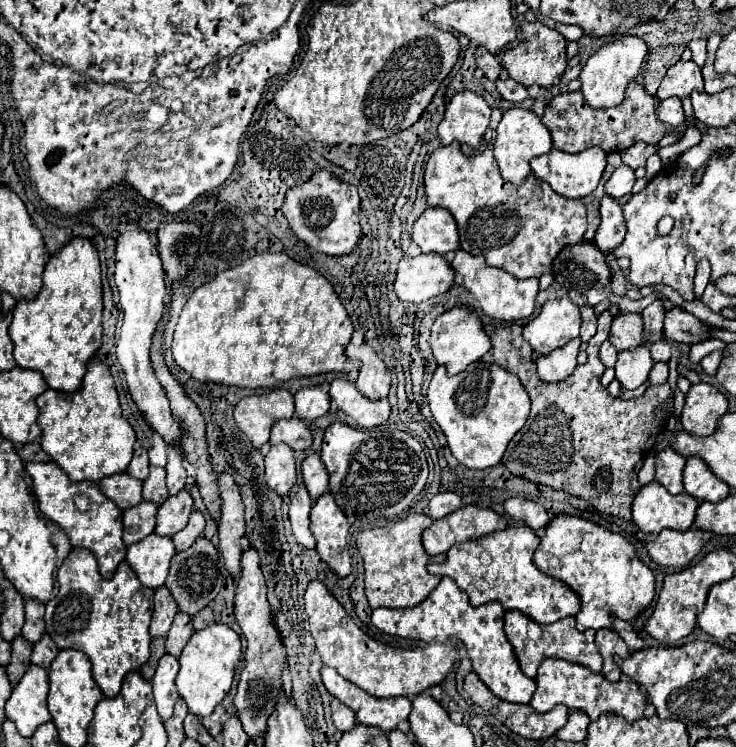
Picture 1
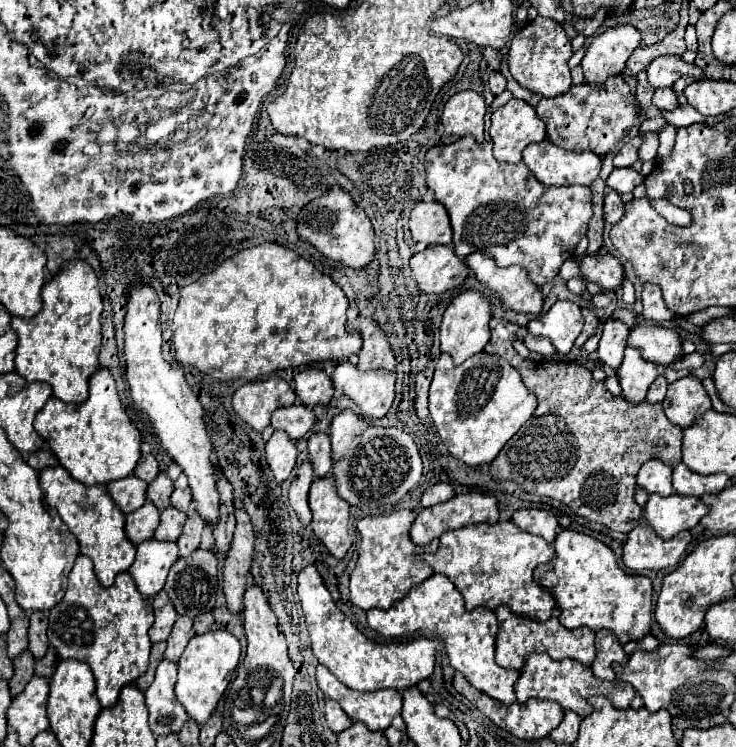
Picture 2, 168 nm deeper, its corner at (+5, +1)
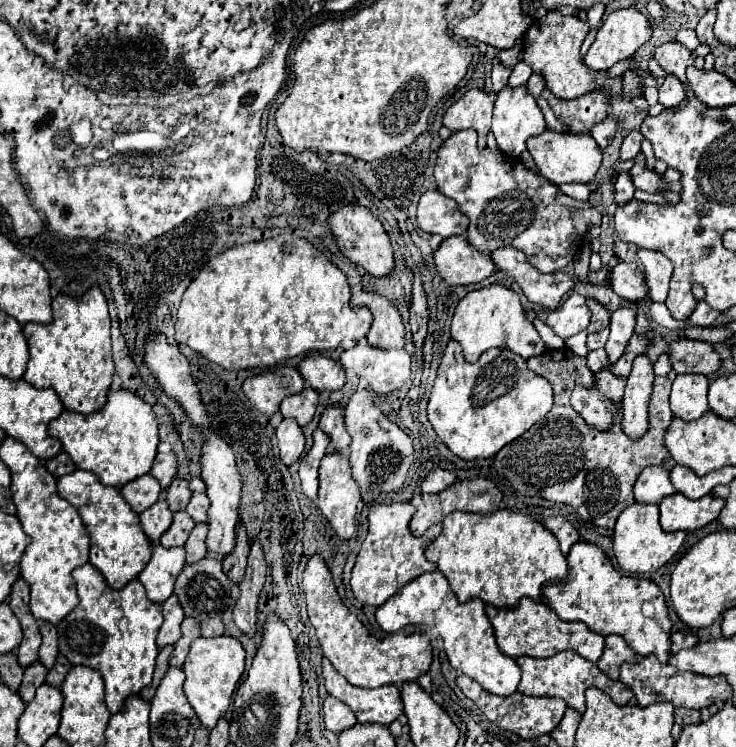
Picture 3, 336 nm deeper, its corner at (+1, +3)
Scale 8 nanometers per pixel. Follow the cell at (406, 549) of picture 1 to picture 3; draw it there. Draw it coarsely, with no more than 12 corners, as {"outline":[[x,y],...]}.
{"outline":[[377,504],[351,574],[357,600],[381,606],[437,568],[415,506]]}

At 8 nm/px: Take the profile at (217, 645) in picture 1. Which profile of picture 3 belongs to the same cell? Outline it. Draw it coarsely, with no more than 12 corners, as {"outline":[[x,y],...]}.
{"outline":[[231,636],[197,638],[185,696],[205,728],[231,704],[245,650]]}

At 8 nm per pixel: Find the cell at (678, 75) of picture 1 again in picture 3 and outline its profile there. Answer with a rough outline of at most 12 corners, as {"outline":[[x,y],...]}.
{"outline":[[679,42],[657,46],[655,60],[667,74],[685,80],[687,66],[703,58]]}

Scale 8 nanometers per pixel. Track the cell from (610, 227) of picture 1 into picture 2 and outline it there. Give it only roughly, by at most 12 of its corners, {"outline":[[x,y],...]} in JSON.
{"outline":[[611,190],[603,200],[603,220],[613,226],[623,218],[623,202]]}

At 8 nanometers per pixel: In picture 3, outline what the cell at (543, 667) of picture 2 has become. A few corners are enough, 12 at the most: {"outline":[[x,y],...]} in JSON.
{"outline":[[573,650],[539,660],[519,656],[517,690],[563,698],[585,712],[585,690],[599,688],[617,706],[631,688],[611,680]]}

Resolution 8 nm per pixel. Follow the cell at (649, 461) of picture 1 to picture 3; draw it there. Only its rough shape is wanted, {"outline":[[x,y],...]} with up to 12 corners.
{"outline":[[655,504],[617,518],[613,552],[629,574],[655,572],[685,540],[663,532]]}

